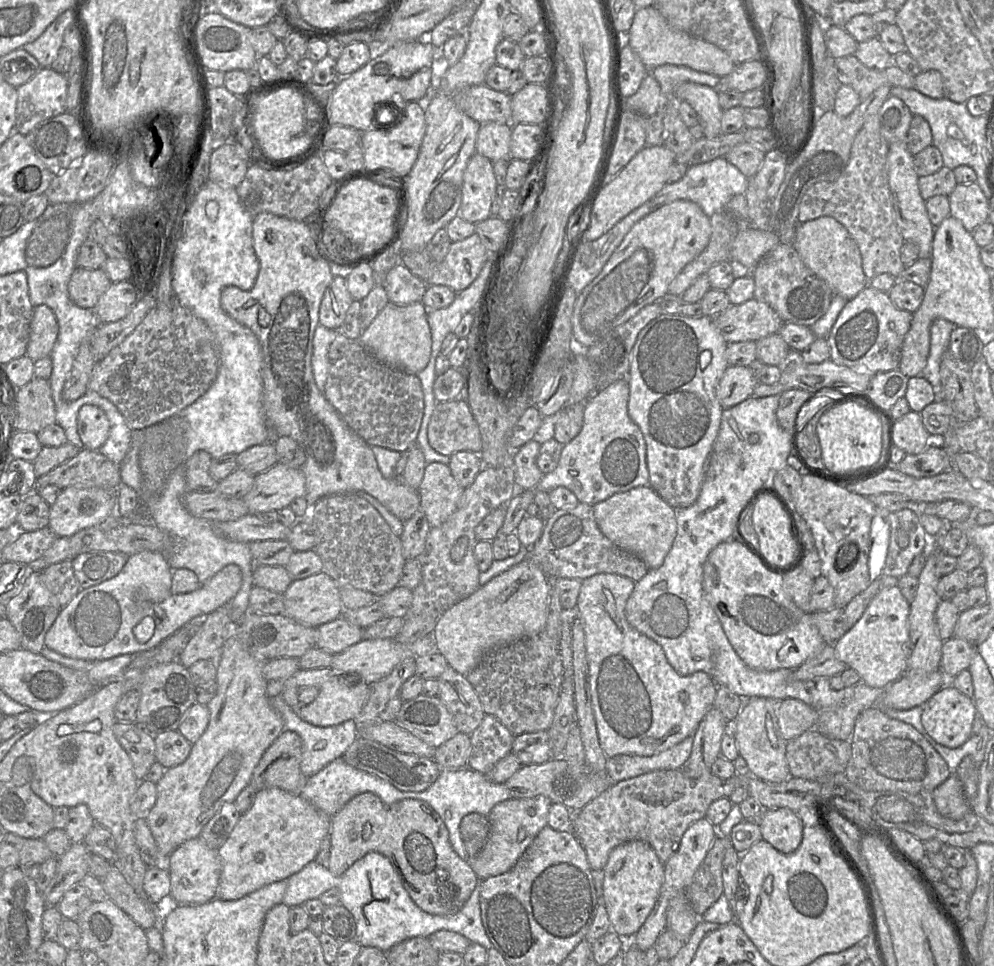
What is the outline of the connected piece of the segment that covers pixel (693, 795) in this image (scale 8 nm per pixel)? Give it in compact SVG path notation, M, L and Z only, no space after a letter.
M680 768L652 771L613 783L583 809L573 814L571 831L585 849L593 870L603 871L610 852L620 844L633 840L648 843L665 864L679 847L686 829L695 821L706 817L709 806L715 800L729 798L747 779L737 774L721 779L712 773L691 779Z

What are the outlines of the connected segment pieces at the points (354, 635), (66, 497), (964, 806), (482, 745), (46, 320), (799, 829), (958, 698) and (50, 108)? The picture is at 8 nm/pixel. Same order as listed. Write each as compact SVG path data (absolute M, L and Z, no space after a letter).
M342 617L322 624L316 629L317 641L315 647L324 649L333 655L363 639L364 629Z
M64 488L50 506L48 528L58 537L95 527L116 513L116 494L101 488Z
M951 774L933 790L933 799L938 812L946 818L959 820L971 810L963 784L956 774Z
M486 714L470 734L471 752L467 767L488 774L499 760L511 753L514 738L497 718Z
M34 307L26 355L33 361L49 356L59 333L57 318L50 307Z
M789 808L764 809L759 826L762 839L783 854L794 852L802 841L804 822Z
M946 684L924 704L921 721L937 743L957 748L972 735L976 713L973 698Z
M51 67L41 68L28 82L16 88L17 105L15 131L22 135L27 135L40 122L65 113L67 99L67 78Z

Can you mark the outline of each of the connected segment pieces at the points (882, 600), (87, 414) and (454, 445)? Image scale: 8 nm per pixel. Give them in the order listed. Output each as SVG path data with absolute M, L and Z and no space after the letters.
M897 585L883 588L871 599L859 620L833 644L836 657L857 671L866 685L887 688L908 670L909 613L910 603Z
M84 405L78 412L77 429L85 448L98 451L109 437L106 413L95 405Z
M466 400L436 403L428 425L428 440L434 450L449 457L459 451L480 453L479 426Z

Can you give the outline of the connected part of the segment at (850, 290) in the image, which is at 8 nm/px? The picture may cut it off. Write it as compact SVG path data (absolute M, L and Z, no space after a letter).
M821 216L799 223L793 246L803 263L828 284L834 295L840 295L849 301L868 285L868 279L862 268L860 249L845 226L835 218Z

